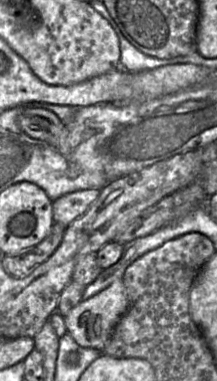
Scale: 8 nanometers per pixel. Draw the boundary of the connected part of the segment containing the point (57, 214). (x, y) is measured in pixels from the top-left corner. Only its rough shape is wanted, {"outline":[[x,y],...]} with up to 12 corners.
{"outline":[[99,189],[52,201],[54,222],[68,227],[87,211]]}

